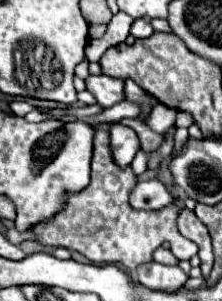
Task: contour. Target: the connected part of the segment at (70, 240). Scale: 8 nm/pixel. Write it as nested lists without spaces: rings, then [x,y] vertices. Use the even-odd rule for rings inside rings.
[[[98,128],[93,140],[93,157],[91,160],[91,184],[81,192],[81,194],[71,194],[69,202],[65,204],[65,210],[61,210],[61,214],[57,214],[57,218],[53,222],[45,222],[45,226],[35,226],[33,232],[39,236],[41,244],[49,244],[49,246],[63,246],[69,250],[77,250],[83,256],[87,256],[91,262],[117,262],[123,264],[125,270],[135,272],[137,266],[151,262],[151,254],[163,244],[169,242],[171,244],[171,252],[177,258],[191,258],[197,254],[197,244],[187,240],[185,236],[179,234],[177,230],[177,208],[175,204],[163,208],[163,210],[135,210],[129,204],[129,192],[133,190],[133,186],[137,184],[135,174],[131,172],[131,168],[117,168],[115,162],[111,160],[109,154],[109,132],[105,128]]]

